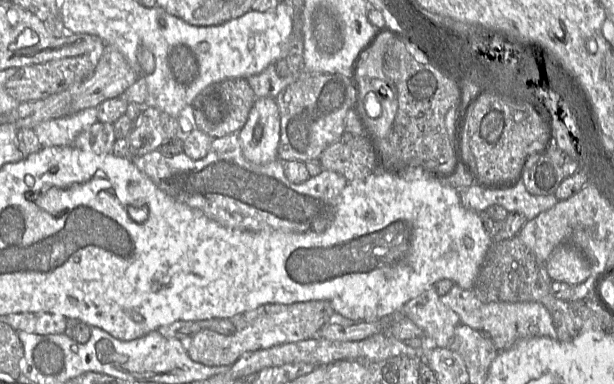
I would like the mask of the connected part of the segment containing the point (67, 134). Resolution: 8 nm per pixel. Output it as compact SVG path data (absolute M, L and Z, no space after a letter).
M92 107L41 122L33 130L42 147L63 147L72 145L79 134L97 121L97 107Z

